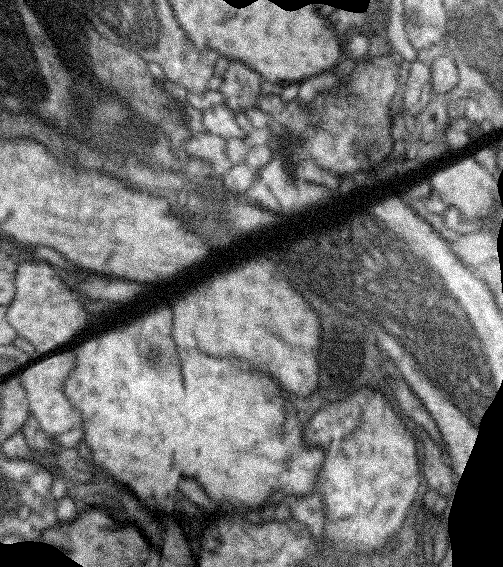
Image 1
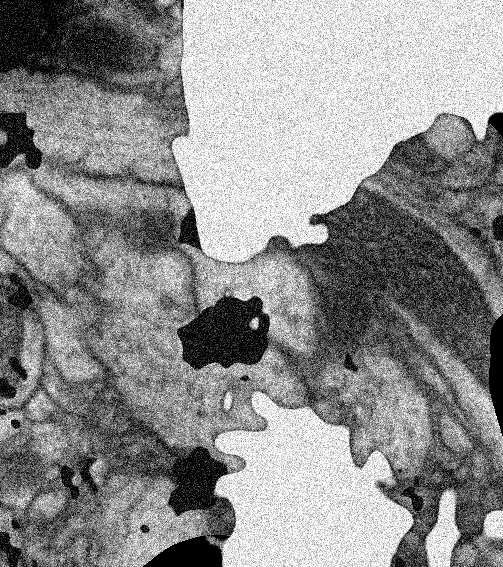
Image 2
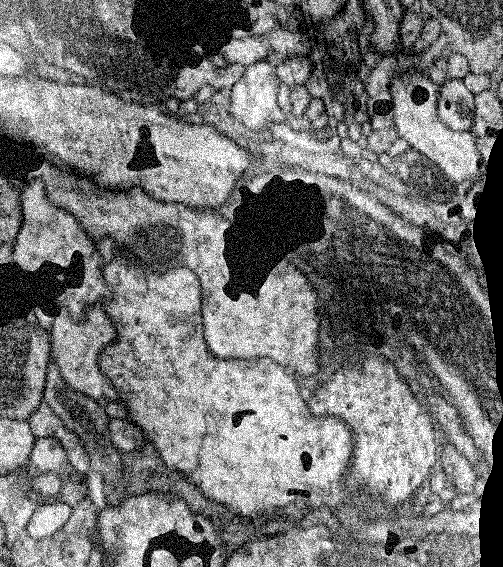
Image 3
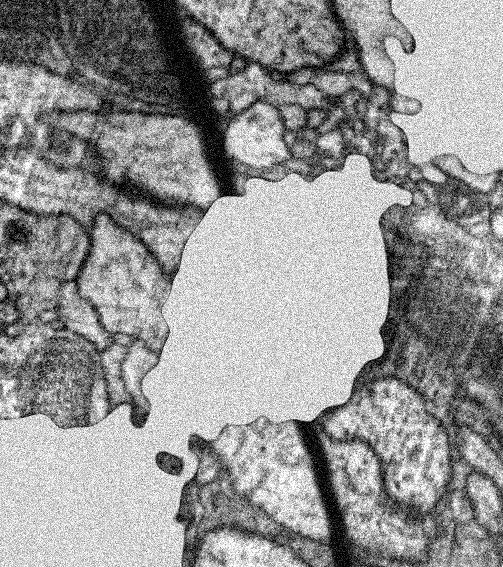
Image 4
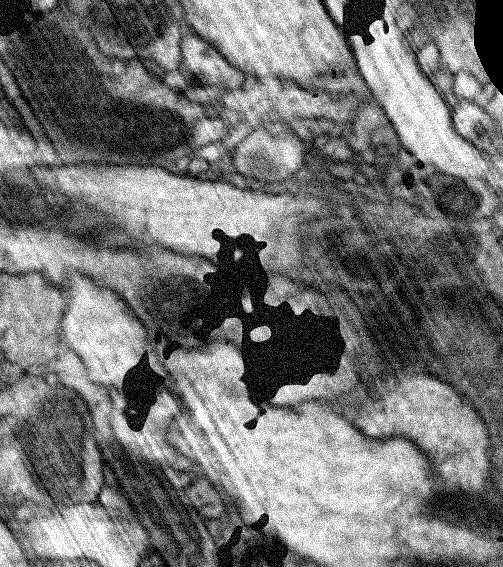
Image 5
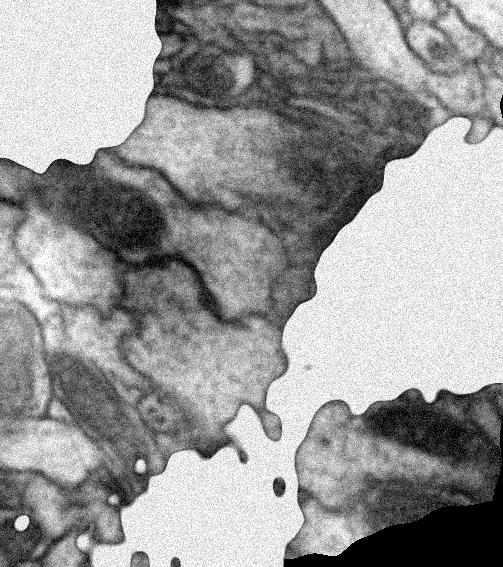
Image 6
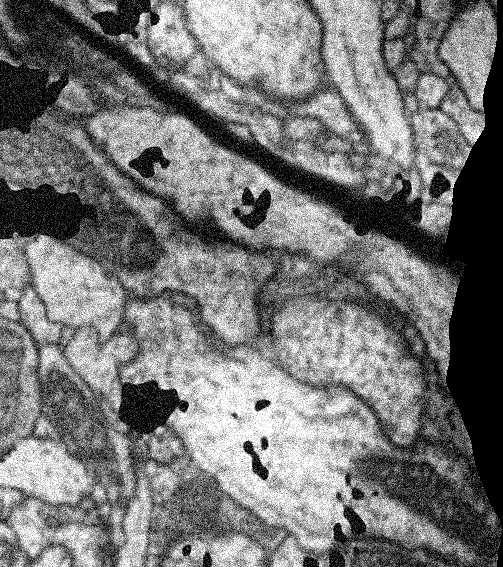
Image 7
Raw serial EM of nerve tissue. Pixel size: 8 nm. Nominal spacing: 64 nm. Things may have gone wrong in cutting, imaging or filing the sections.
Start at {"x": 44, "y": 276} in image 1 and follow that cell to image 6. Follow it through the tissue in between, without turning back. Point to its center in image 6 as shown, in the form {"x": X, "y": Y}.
{"x": 74, "y": 267}

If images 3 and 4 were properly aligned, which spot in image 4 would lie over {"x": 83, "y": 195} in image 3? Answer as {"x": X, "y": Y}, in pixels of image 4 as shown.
{"x": 145, "y": 223}

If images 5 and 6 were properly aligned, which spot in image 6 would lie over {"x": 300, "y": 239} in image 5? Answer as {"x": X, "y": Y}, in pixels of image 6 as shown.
{"x": 251, "y": 154}

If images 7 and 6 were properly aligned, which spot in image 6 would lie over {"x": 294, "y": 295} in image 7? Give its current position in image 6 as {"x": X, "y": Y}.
{"x": 289, "y": 262}

